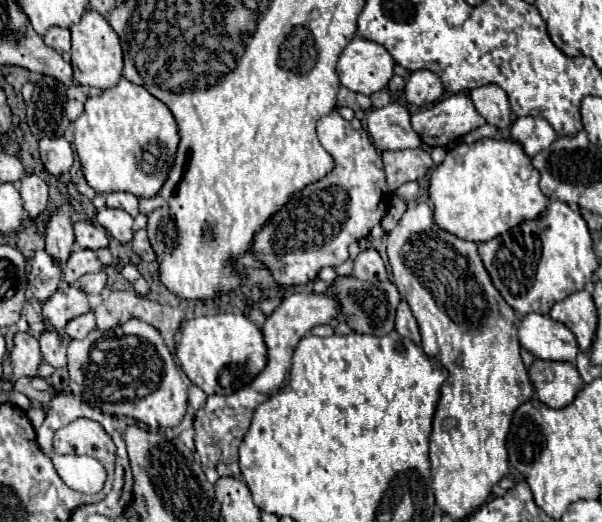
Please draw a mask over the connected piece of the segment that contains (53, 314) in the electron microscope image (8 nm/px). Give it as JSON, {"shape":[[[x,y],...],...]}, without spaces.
{"shape":[[[79,284],[61,286],[45,304],[43,318],[57,330],[61,330],[75,316],[91,312],[87,294],[79,288]]]}

